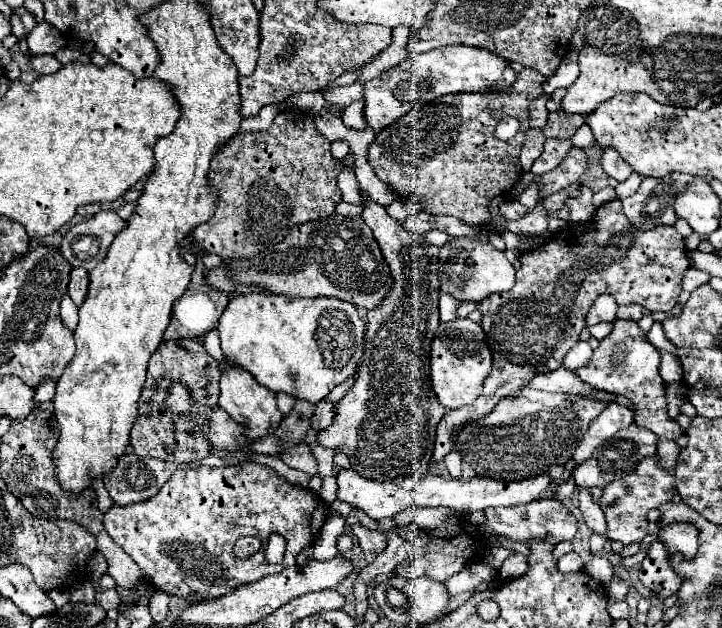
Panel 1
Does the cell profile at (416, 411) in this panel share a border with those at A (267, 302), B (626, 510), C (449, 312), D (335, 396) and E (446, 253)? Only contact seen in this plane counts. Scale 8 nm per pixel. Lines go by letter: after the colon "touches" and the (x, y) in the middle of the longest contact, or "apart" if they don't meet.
A: touches (364, 338)
B: apart
C: touches (438, 308)
D: touches (348, 389)
E: touches (437, 271)

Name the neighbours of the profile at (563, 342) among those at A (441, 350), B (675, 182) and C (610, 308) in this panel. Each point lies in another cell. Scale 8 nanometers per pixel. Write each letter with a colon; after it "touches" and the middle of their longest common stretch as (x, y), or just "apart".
A: touches (486, 375)
B: touches (627, 217)
C: touches (596, 299)

